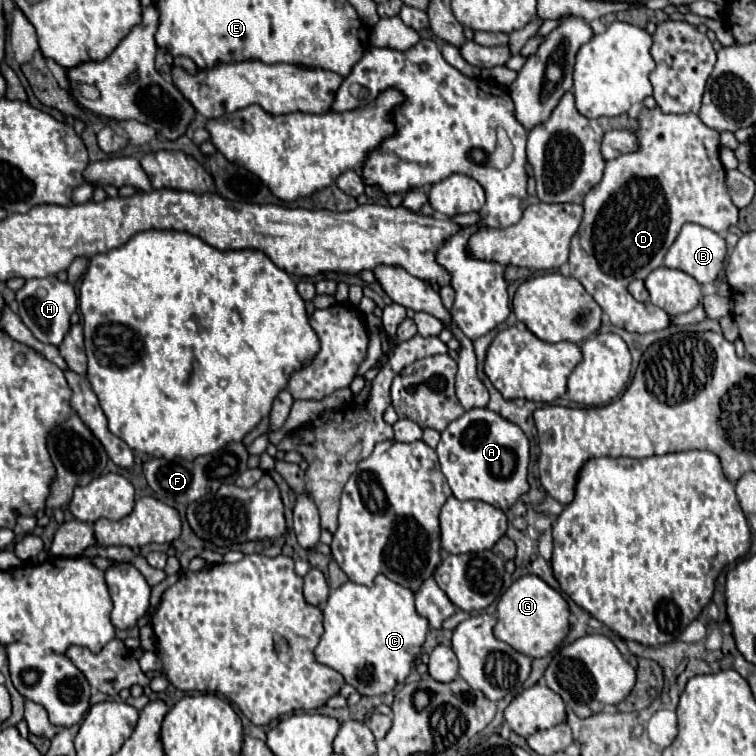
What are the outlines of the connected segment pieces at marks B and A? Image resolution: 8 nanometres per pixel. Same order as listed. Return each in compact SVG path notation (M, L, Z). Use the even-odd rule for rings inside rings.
M684 224L664 258L664 266L682 270L700 284L712 284L724 268L724 258L726 242L720 234L698 224Z
M472 408L442 432L436 454L458 500L482 500L508 510L528 492L528 438L524 432L488 408Z

